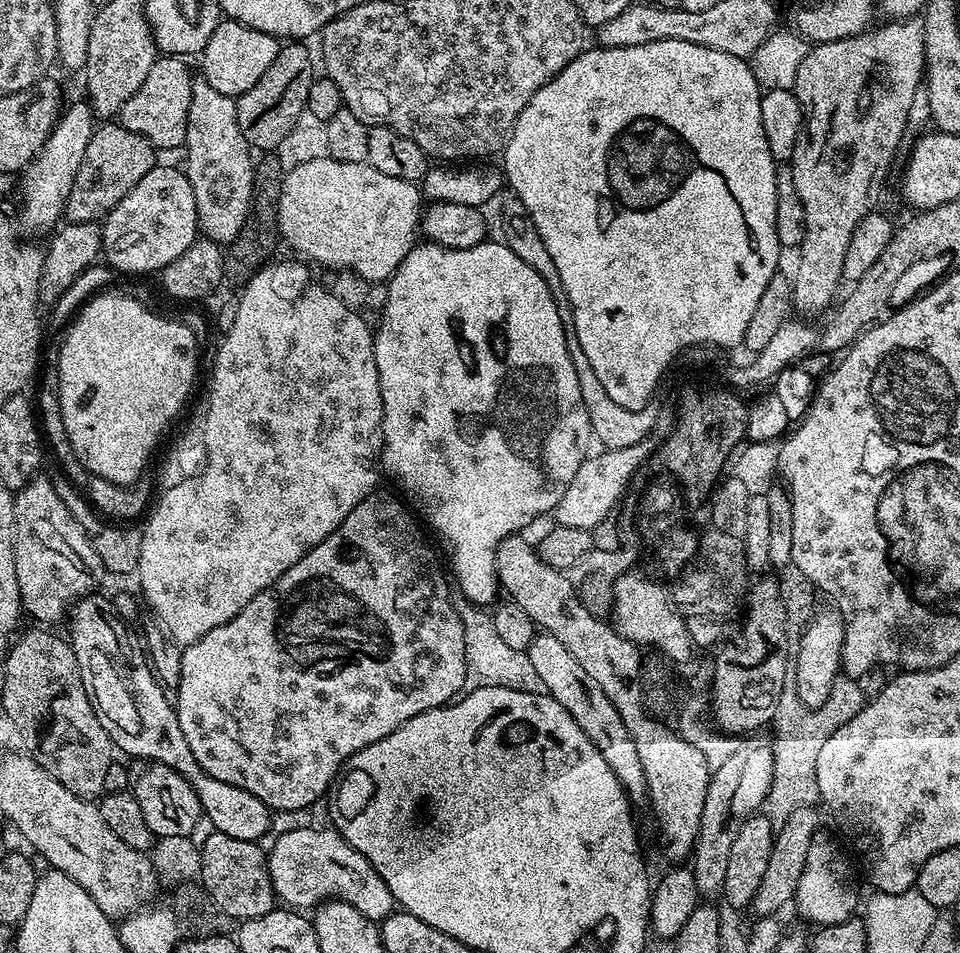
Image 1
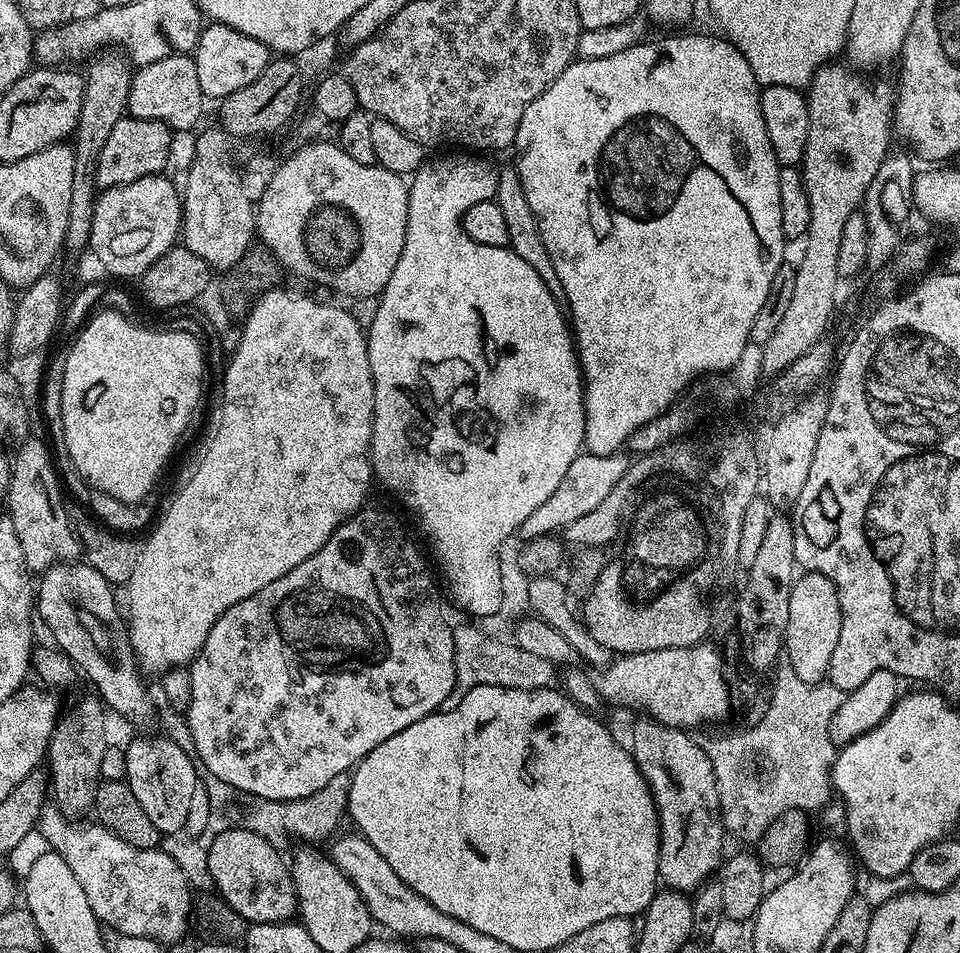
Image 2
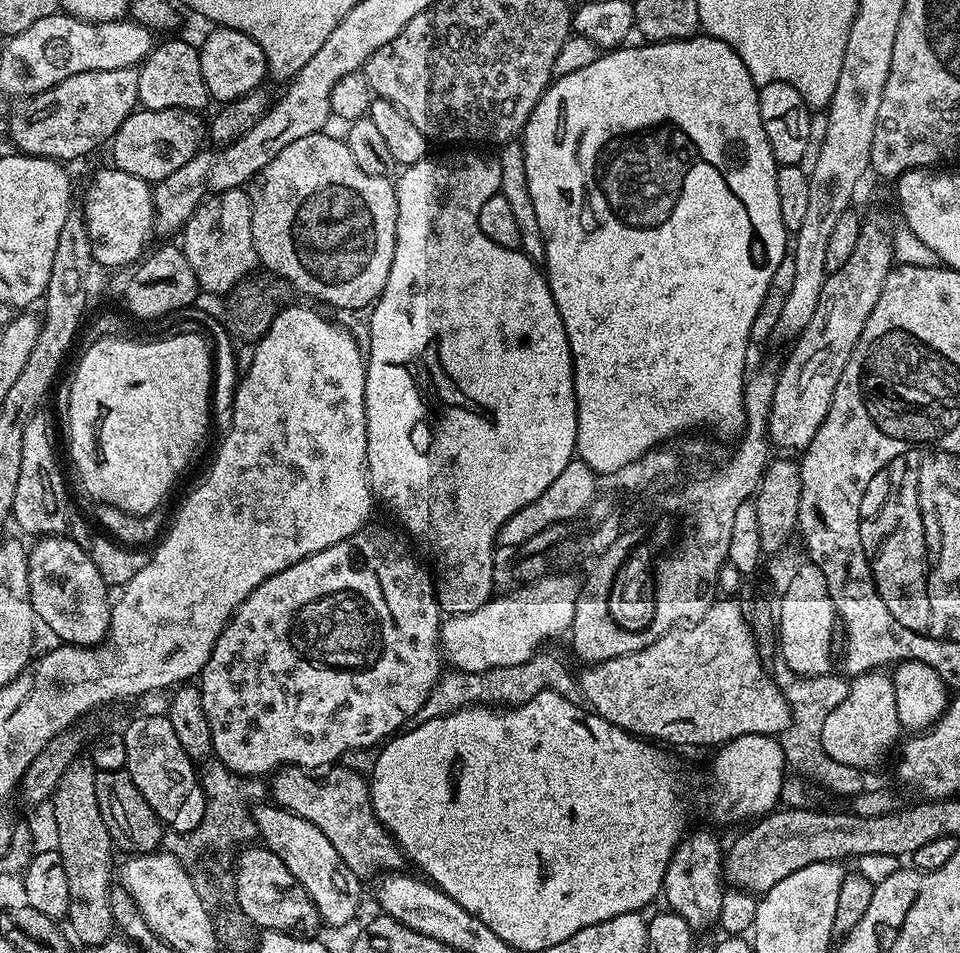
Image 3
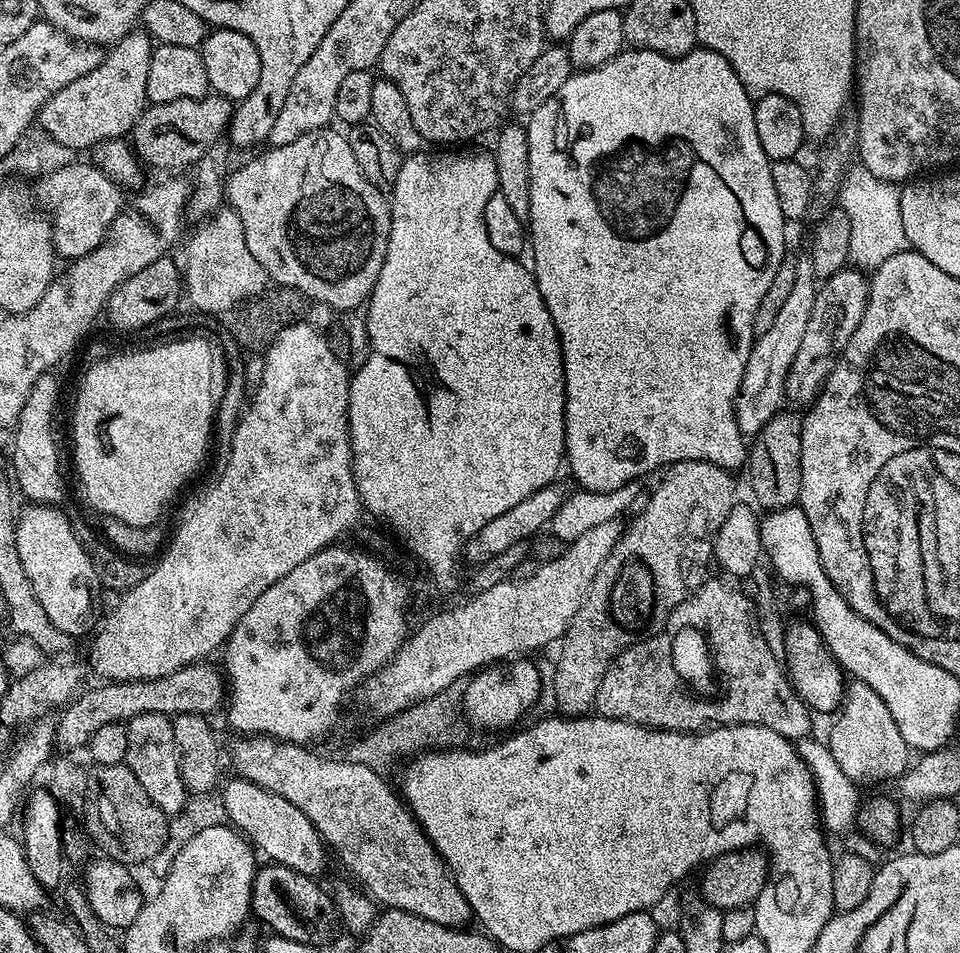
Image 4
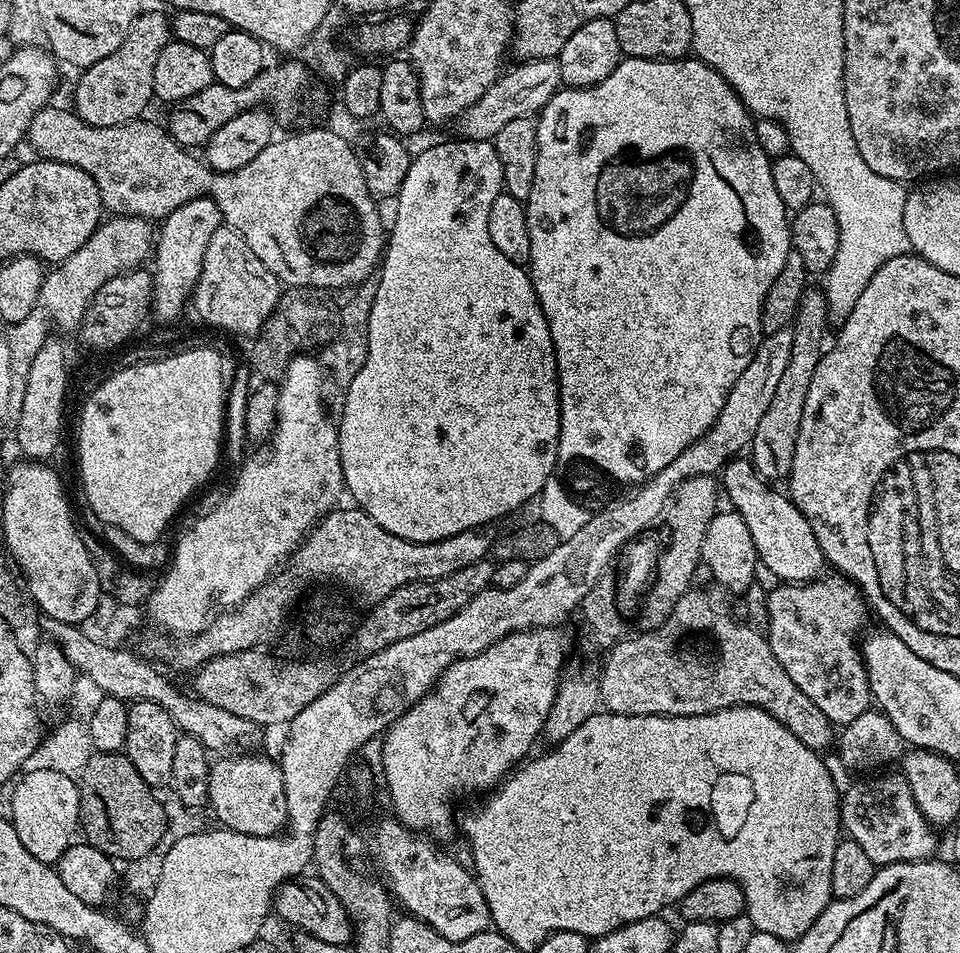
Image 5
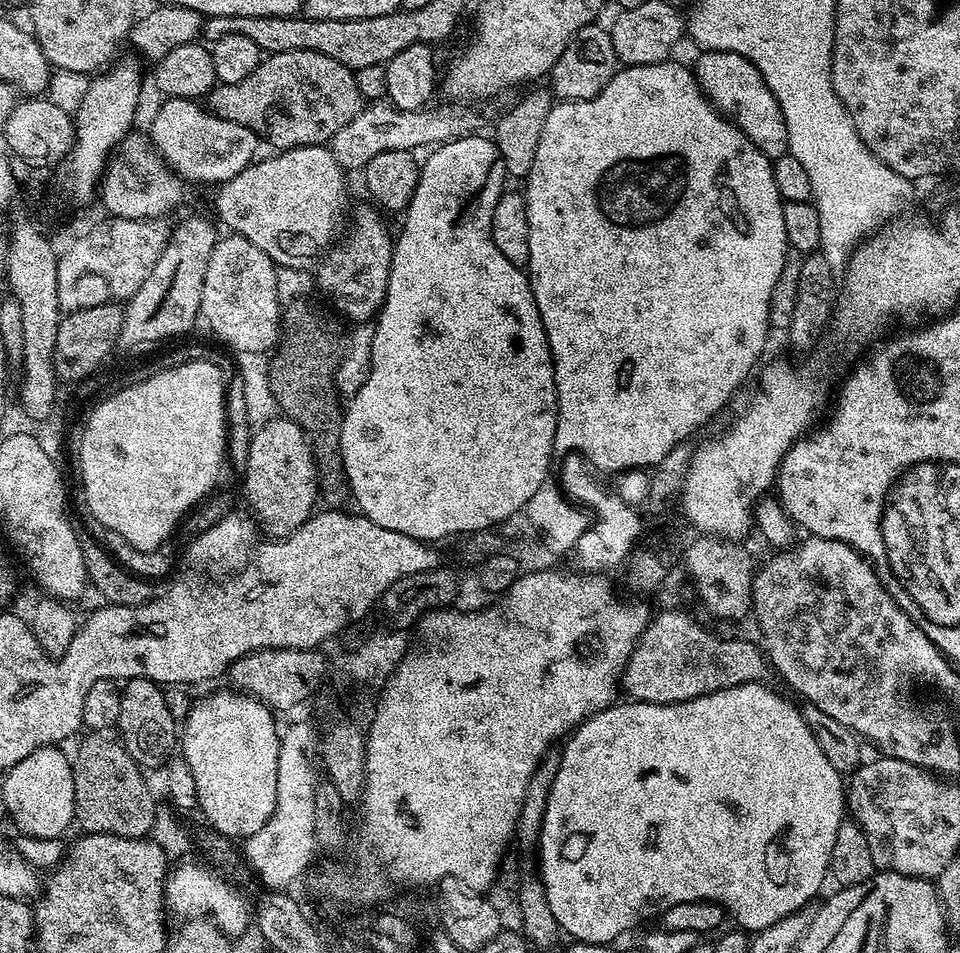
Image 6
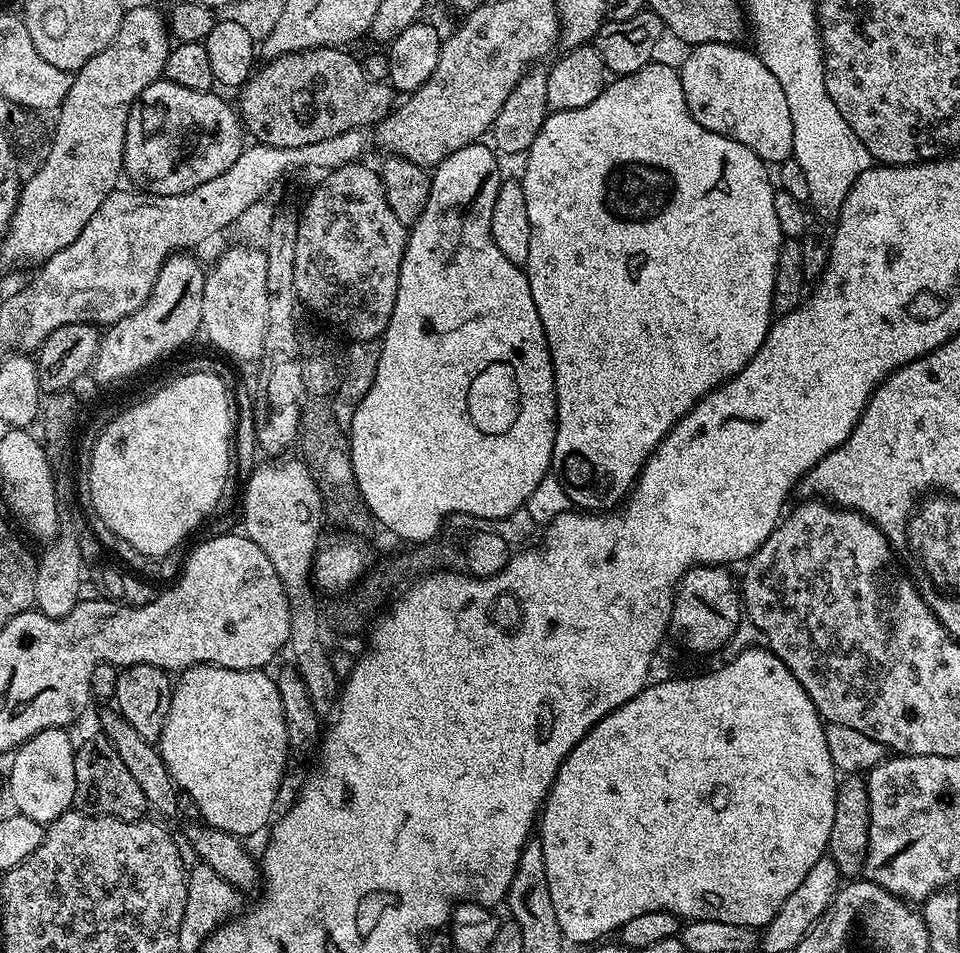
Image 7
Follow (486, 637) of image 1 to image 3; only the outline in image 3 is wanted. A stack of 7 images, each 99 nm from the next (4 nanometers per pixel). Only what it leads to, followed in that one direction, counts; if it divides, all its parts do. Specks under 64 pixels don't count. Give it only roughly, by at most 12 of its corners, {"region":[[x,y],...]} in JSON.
{"region":[[552,656],[489,672],[452,670],[420,720],[461,708],[524,704],[543,692],[579,701],[575,675]]}

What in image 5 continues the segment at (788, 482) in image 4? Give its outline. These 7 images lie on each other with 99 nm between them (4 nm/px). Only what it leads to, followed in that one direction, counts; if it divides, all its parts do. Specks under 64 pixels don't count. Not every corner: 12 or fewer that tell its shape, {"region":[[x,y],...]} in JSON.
{"region":[[805,287],[790,362],[758,421],[752,467],[784,482],[814,366],[826,351],[828,297]]}

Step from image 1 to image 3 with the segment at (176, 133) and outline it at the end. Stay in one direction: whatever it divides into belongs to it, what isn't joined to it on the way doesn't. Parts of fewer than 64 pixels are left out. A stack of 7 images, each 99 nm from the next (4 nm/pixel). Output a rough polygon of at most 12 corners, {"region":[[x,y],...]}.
{"region":[[157,43],[139,65],[138,104],[210,104],[199,47]]}

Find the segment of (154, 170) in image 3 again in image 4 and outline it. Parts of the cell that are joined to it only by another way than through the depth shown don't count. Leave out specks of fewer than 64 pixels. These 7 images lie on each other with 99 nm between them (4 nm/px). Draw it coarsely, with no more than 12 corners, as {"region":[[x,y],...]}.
{"region":[[233,101],[149,104],[130,143],[152,168],[188,168],[227,133]]}

